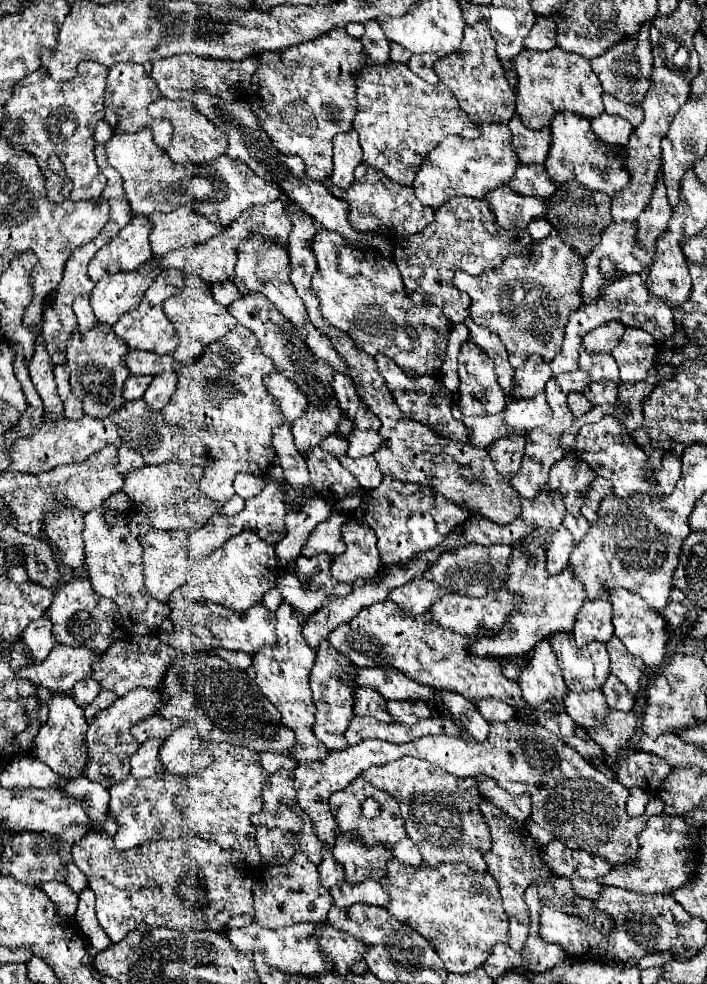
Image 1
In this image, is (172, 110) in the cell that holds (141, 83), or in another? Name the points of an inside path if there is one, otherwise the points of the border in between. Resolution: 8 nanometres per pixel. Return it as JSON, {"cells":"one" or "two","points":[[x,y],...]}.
{"cells":"two","points":[[161,97],[161,99],[158,99],[157,101],[154,101],[153,103],[150,103],[150,105],[148,105],[148,111],[152,117],[167,119]]}

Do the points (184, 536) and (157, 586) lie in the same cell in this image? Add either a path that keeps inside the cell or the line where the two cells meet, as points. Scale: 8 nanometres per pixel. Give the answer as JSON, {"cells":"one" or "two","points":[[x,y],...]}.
{"cells":"one","points":[[154,572]]}

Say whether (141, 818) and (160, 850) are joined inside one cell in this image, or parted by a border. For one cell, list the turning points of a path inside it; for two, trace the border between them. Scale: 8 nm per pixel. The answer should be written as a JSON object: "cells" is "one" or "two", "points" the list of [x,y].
{"cells":"two","points":[[113,838],[114,847],[118,851],[129,851],[150,841],[161,840],[161,838],[165,840],[179,839],[182,836]]}

